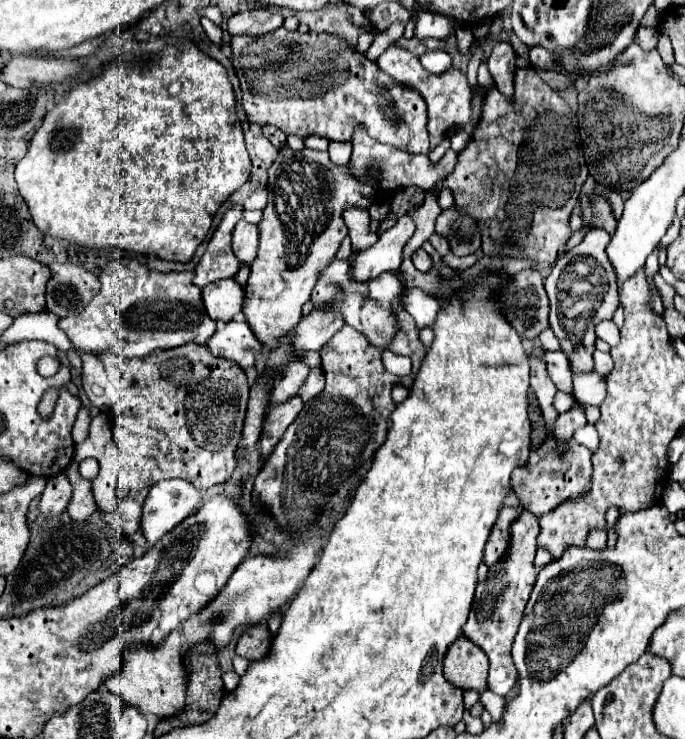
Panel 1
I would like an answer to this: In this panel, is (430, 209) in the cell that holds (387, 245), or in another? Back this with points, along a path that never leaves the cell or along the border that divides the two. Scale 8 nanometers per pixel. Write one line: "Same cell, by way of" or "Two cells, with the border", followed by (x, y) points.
Two cells, with the border (403, 259), (401, 257), (403, 247), (408, 243), (408, 240), (412, 239), (412, 236), (414, 235), (416, 230), (416, 224), (414, 220), (408, 215)

